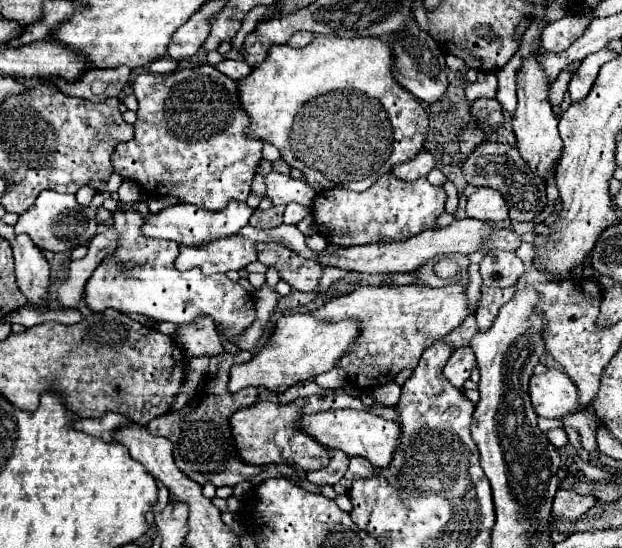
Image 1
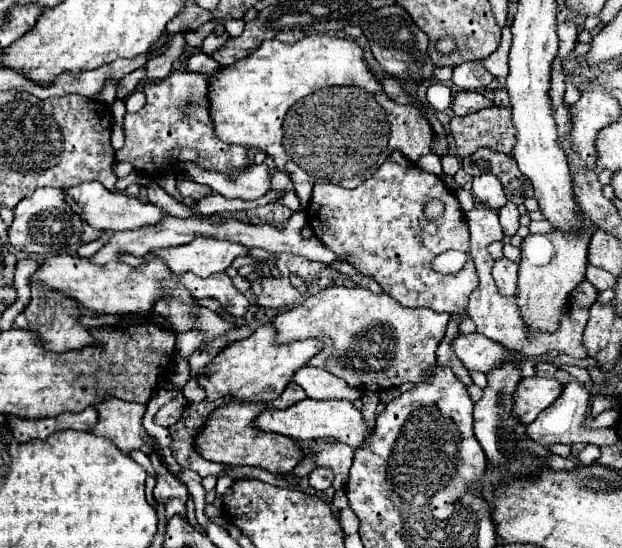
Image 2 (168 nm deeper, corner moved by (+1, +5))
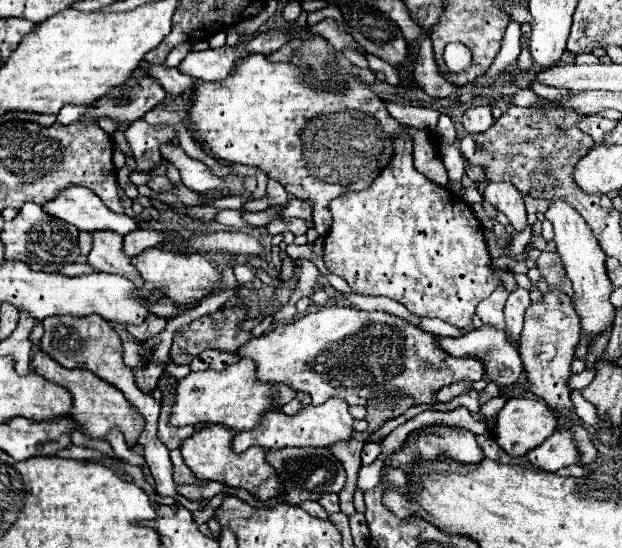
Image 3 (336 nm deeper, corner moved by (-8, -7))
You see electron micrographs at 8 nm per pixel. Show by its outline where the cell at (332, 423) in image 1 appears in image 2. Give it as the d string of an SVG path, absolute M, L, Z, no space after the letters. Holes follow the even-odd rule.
M305 398L299 404L285 408L285 410L265 410L257 420L255 426L265 432L277 432L291 436L301 442L319 440L319 438L335 438L339 442L349 444L351 448L361 448L373 434L373 428L367 426L363 412L347 400L311 400Z

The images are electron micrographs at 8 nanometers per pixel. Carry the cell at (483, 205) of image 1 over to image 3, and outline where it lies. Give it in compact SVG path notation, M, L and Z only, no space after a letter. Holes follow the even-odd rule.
M488 182L484 188L484 200L490 202L496 210L506 214L510 224L516 232L522 232L526 228L526 208L522 194L514 188L514 184L504 182Z

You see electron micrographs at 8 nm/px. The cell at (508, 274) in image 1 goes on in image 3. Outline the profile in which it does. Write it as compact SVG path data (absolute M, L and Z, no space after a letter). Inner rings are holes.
M516 288L508 300L506 300L506 308L504 308L504 316L506 316L506 328L508 328L508 342L518 342L520 340L520 332L522 332L522 322L524 322L524 312L530 306L530 296L524 288Z

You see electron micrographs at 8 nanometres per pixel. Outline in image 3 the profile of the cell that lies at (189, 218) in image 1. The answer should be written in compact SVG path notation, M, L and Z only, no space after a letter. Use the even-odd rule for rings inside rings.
M80 186L64 188L54 200L48 200L42 208L50 216L66 220L68 224L74 224L78 230L86 232L114 230L124 236L138 228L138 222L134 218L110 212L110 208L106 208L96 194Z

